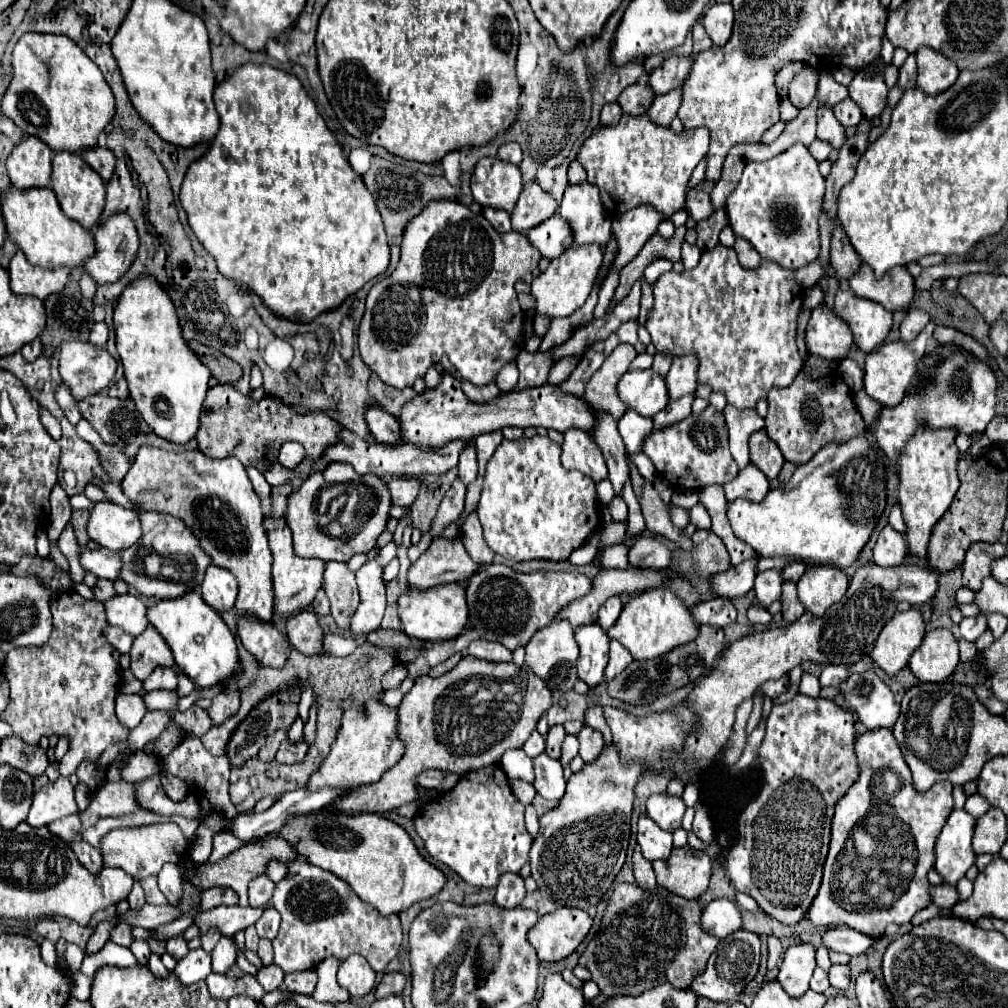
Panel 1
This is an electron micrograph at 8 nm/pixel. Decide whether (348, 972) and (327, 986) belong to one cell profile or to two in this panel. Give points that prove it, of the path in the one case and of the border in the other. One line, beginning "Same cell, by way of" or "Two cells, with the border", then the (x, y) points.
Two cells, with the border (342, 961), (342, 964), (339, 966), (338, 969), (337, 980), (344, 989), (347, 989), (349, 991), (350, 997)

